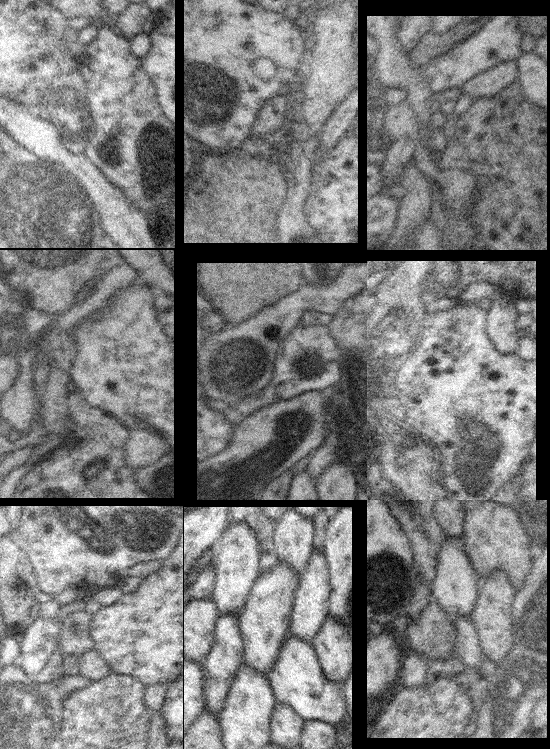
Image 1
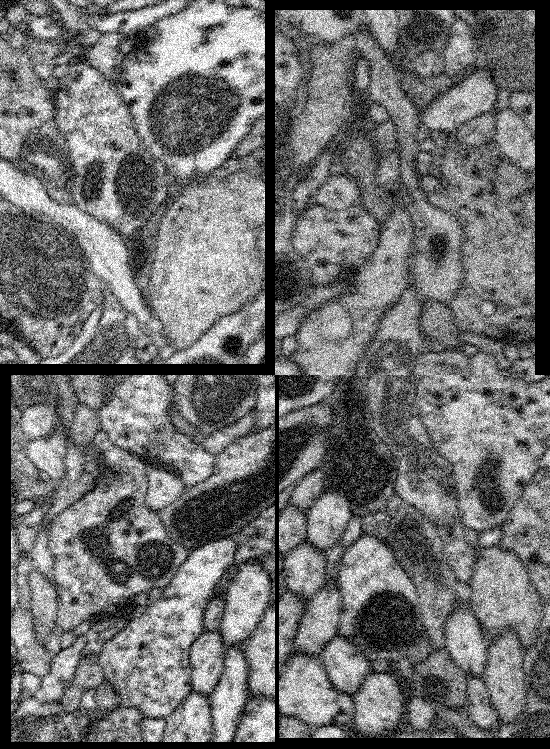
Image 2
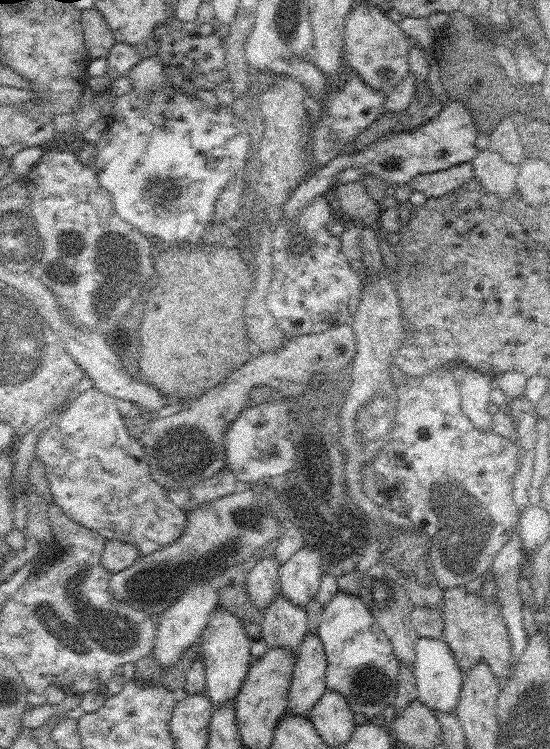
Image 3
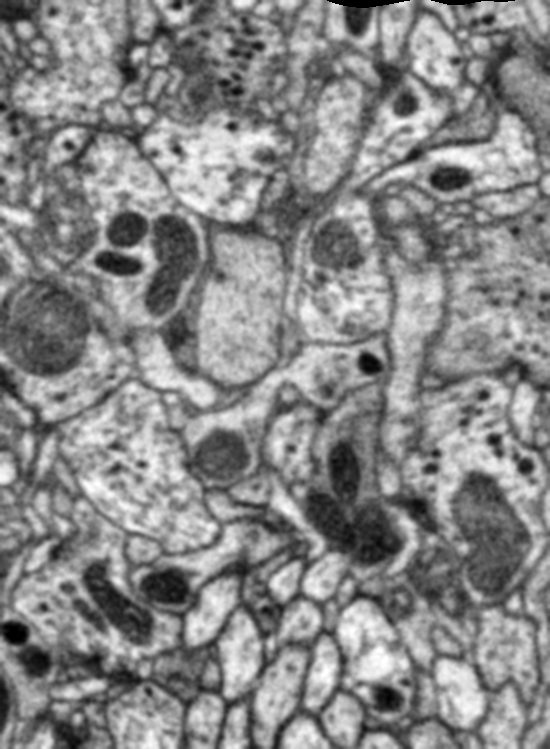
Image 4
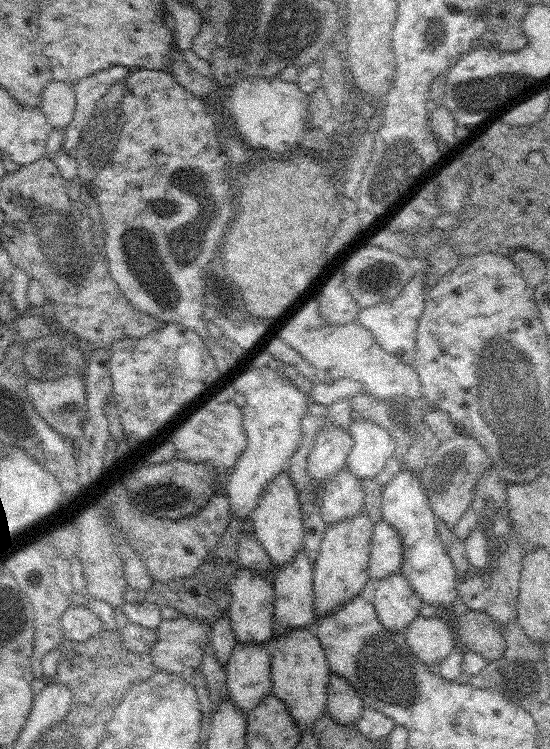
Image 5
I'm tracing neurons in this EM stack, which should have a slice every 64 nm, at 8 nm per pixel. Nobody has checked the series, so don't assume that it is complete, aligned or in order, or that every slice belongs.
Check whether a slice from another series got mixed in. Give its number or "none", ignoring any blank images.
none

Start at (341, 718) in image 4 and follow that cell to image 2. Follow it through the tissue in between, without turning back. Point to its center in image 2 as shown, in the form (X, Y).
(348, 668)

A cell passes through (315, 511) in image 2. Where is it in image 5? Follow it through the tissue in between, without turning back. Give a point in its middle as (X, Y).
(372, 447)

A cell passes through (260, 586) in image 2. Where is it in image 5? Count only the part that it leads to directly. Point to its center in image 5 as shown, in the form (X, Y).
(279, 523)

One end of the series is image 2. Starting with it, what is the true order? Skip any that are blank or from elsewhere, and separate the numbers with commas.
2, 1, 3, 4, 5

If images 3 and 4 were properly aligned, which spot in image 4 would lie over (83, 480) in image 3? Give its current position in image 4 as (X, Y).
(111, 472)

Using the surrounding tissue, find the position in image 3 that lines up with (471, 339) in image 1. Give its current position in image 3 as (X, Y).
(445, 419)

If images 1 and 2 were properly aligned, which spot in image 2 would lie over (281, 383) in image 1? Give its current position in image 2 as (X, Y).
(270, 404)

